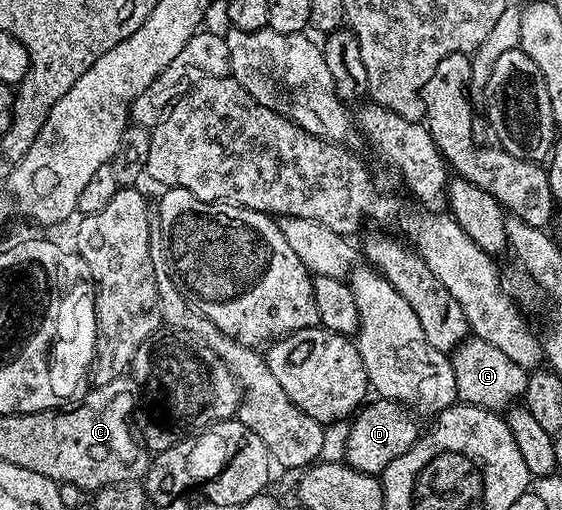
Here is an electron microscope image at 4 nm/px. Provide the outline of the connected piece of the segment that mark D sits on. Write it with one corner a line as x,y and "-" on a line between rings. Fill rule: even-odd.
375,398
364,403
349,424
351,433
347,439
346,463
359,472
382,474
393,458
405,454
405,450
412,448
419,439
421,428
415,425
414,419
416,417
398,400

